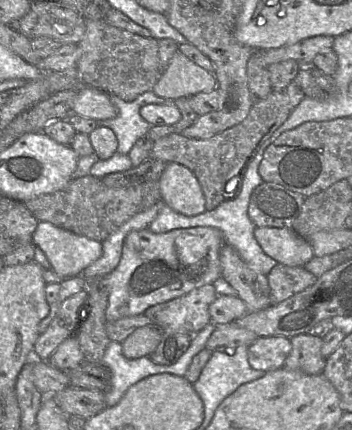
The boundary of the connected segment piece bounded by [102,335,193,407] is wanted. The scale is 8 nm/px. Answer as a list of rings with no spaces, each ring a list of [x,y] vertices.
[[[193,335],[191,337],[187,351],[171,365],[156,364],[149,356],[128,359],[123,355],[122,343],[109,342],[102,358],[102,363],[112,372],[111,387],[105,392],[106,406],[115,406],[132,385],[150,375],[169,373],[185,376],[186,374],[183,371],[186,366],[186,358],[193,347]]]

